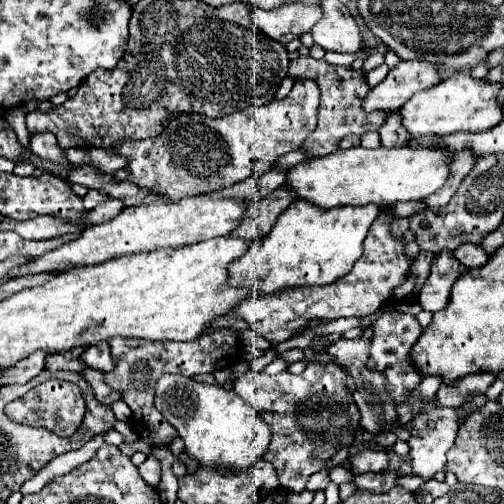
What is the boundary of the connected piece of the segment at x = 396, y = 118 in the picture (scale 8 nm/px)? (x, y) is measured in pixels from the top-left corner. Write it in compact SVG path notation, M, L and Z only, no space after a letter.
M400 111L388 113L388 117L384 119L384 125L378 129L384 147L400 147L406 145L406 141L410 139L410 135L404 131L404 125L400 125L400 121L402 121Z

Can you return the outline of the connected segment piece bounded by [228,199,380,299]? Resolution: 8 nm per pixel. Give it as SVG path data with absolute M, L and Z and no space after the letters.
M296 199L286 211L280 213L270 235L260 245L252 245L240 259L232 261L228 267L232 277L230 285L250 287L250 295L256 299L286 287L328 285L344 277L344 273L348 273L360 259L362 241L378 213L378 205L322 209L304 199Z

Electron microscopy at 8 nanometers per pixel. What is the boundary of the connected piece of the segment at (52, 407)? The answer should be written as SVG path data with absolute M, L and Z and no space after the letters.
M48 379L46 383L30 389L24 397L6 405L6 413L14 417L14 421L36 425L36 427L46 427L62 437L70 437L72 433L76 433L76 429L82 423L84 411L86 411L86 399L82 391L76 385L62 381L62 379Z

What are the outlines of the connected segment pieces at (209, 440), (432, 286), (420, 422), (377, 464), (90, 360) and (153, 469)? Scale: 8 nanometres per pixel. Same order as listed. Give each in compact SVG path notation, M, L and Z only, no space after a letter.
M162 375L156 383L154 405L182 437L184 453L202 467L248 471L268 449L268 423L242 397L220 385L196 383L184 375Z
M440 253L438 257L434 257L432 261L432 271L428 281L424 283L420 295L418 295L418 303L422 305L424 311L436 313L440 309L444 309L450 301L450 291L452 285L466 273L468 269L464 265L460 265L452 253Z
M430 407L426 409L420 417L412 421L410 427L410 457L412 457L412 473L422 477L424 481L430 481L434 473L444 469L446 465L446 453L454 445L460 421L464 421L466 413L460 409L450 409L450 407Z
M362 451L354 457L350 457L352 467L350 471L354 475L362 473L380 473L388 469L388 453L386 451Z
M100 341L96 345L90 345L82 357L80 357L88 367L92 369L100 369L104 373L108 373L110 369L114 369L114 359L112 359L112 353L110 353L110 345L108 341Z
M148 457L140 467L140 475L142 479L150 485L150 487L156 487L160 483L160 461L156 457Z

